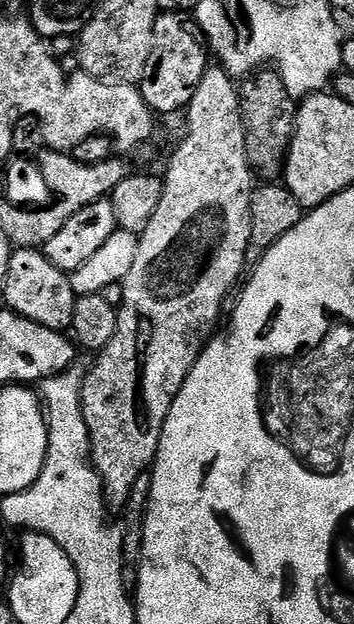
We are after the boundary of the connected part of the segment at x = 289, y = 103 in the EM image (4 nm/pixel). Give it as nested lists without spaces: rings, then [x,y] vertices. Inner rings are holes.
[[[263,67],[242,78],[239,100],[243,103],[245,151],[254,176],[275,183],[284,176],[287,148],[295,134],[296,98],[289,95],[281,75],[271,67]]]

